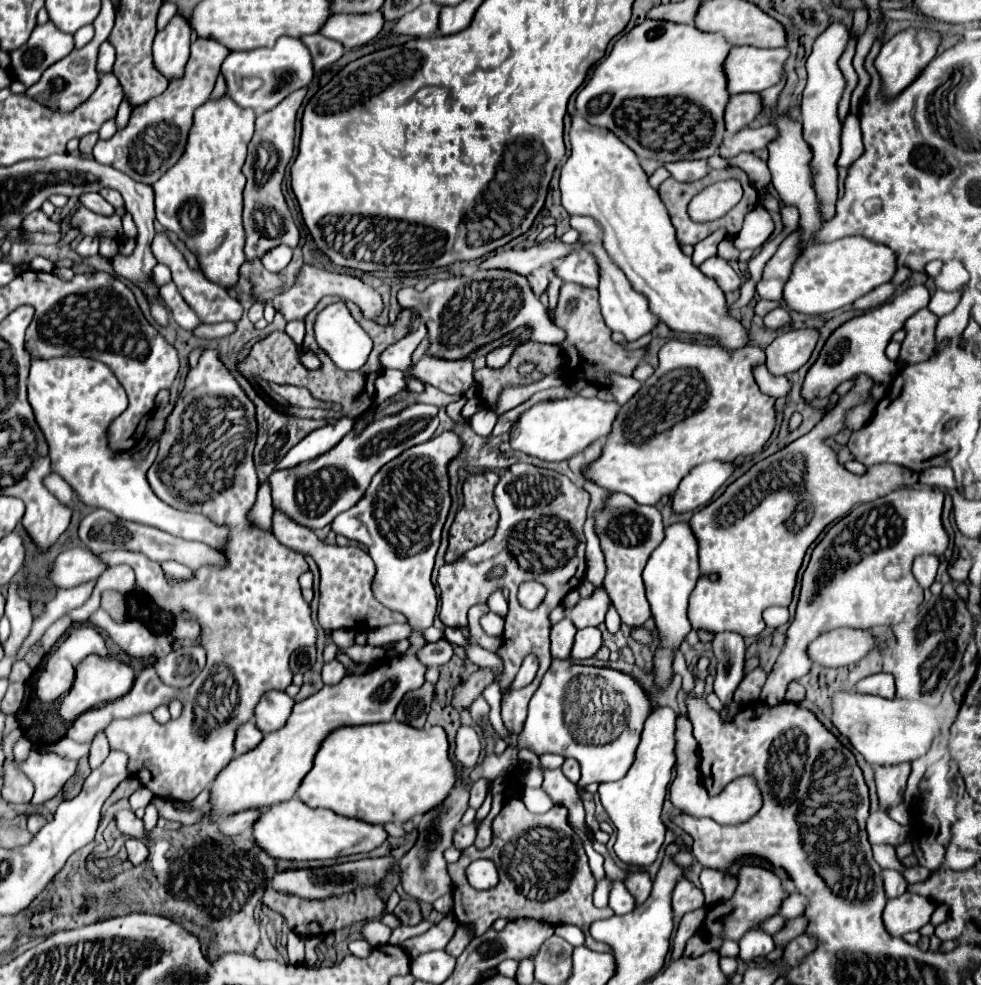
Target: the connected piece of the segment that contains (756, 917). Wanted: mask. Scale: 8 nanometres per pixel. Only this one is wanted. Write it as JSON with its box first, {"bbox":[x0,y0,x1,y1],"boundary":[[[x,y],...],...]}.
{"bbox":[704,866,788,940],"boundary":[[[742,866],[740,874],[738,874],[736,894],[730,900],[720,902],[708,910],[708,916],[704,920],[704,928],[710,936],[722,934],[724,938],[740,940],[744,932],[758,928],[758,922],[762,922],[768,916],[776,916],[778,906],[786,896],[788,894],[784,892],[782,878],[778,874],[774,874],[766,868],[758,868],[758,866]]]}

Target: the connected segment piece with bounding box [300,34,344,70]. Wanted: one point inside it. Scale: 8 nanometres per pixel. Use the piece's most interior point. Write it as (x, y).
(324, 52)

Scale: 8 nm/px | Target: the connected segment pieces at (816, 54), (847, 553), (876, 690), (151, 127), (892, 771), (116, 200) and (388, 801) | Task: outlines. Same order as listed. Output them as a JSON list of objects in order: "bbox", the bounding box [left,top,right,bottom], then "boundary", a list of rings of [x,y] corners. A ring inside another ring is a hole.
[{"bbox":[802,22,848,216],"boundary":[[[840,22],[830,24],[820,38],[814,42],[814,50],[806,62],[808,70],[808,84],[802,96],[802,124],[804,124],[804,138],[810,144],[814,152],[812,168],[814,172],[814,188],[820,198],[820,210],[824,216],[834,216],[834,206],[838,198],[838,186],[836,186],[836,160],[840,154],[840,120],[838,120],[838,102],[842,96],[842,90],[846,86],[846,80],[838,68],[838,60],[844,54],[848,42],[848,28]]]},{"bbox":[760,488,949,704],"boundary":[[[916,488],[896,490],[874,502],[866,502],[852,508],[850,514],[846,514],[826,532],[826,536],[814,548],[810,564],[804,572],[796,618],[790,622],[786,644],[772,672],[768,674],[768,680],[760,694],[760,702],[764,704],[784,702],[788,684],[808,674],[812,660],[806,654],[806,646],[812,640],[816,640],[816,636],[834,630],[836,624],[844,624],[844,588],[848,588],[848,628],[870,630],[874,626],[898,624],[904,620],[906,612],[916,610],[922,604],[922,588],[912,576],[912,562],[916,556],[922,556],[922,554],[943,555],[948,548],[949,537],[946,530],[942,528],[942,502],[944,502],[942,490],[930,490],[930,488],[928,490],[916,490]]]},{"bbox":[856,674,896,698],"boundary":[[[872,674],[856,684],[858,692],[864,694],[876,694],[882,698],[894,698],[896,686],[894,686],[894,676],[892,674]]]},{"bbox":[94,40,230,184],"boundary":[[[194,40],[184,78],[172,80],[162,96],[152,98],[142,108],[136,108],[128,126],[124,130],[118,130],[112,140],[100,140],[94,146],[96,162],[112,166],[144,184],[154,184],[156,180],[160,180],[160,176],[168,168],[172,168],[184,154],[188,132],[194,120],[194,110],[210,98],[220,74],[220,64],[228,54],[230,52],[214,40]]]},{"bbox":[874,764,910,810],"boundary":[[[894,764],[894,766],[874,768],[876,792],[880,798],[880,806],[884,810],[896,806],[902,800],[908,776],[910,776],[910,764]]]},{"bbox":[100,188,124,208],"boundary":[[[102,188],[102,190],[100,190],[100,196],[102,196],[104,200],[108,200],[108,202],[110,202],[114,208],[122,208],[122,206],[124,206],[124,200],[122,200],[120,192],[116,192],[116,190]]]},{"bbox":[298,720,456,824],"boundary":[[[390,720],[378,724],[336,728],[336,732],[330,732],[324,738],[324,744],[320,744],[316,760],[312,760],[312,770],[308,772],[308,776],[304,776],[298,788],[298,798],[310,808],[328,808],[332,812],[338,812],[340,816],[364,820],[370,824],[402,824],[412,816],[422,816],[436,804],[442,804],[454,782],[456,770],[454,762],[448,756],[448,738],[440,726],[416,730],[408,724],[400,724],[398,720]]]}]

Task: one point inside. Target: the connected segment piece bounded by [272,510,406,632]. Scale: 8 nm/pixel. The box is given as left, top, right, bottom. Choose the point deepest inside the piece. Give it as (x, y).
(346, 601)

